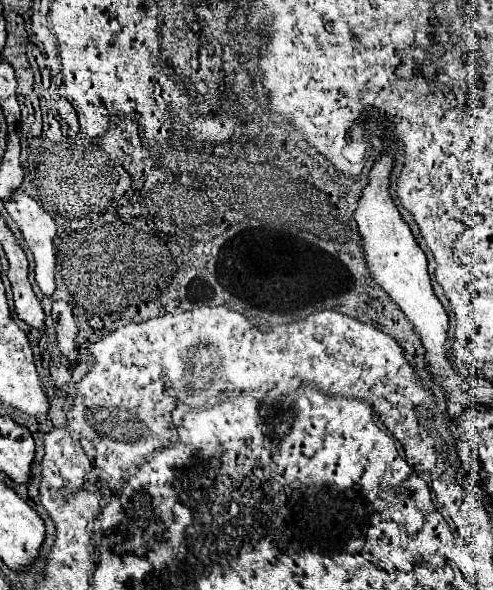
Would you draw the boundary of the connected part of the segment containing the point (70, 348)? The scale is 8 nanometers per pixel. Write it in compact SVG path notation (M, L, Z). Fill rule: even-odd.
M55 301L53 303L53 313L59 313L59 319L57 319L57 347L69 361L77 363L79 353L77 353L75 339L77 339L79 327L75 323L73 311L65 301Z

